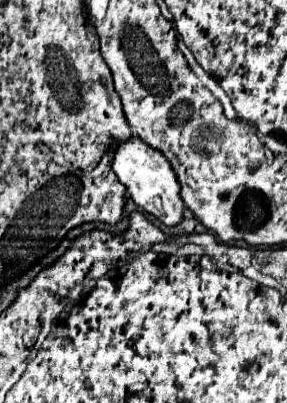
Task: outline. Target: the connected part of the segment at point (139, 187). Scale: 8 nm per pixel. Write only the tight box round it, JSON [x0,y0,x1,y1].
[111,137,183,225]

